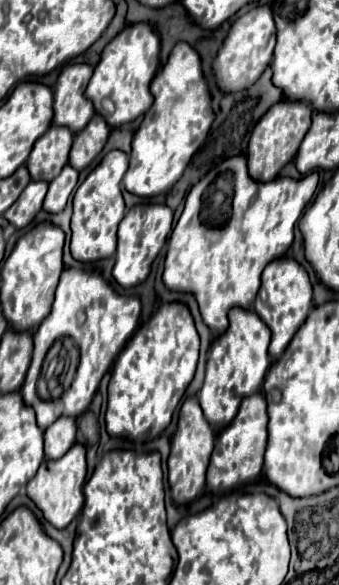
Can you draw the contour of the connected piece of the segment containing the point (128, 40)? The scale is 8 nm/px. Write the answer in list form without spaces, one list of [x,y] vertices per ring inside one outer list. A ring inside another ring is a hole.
[[[145,22],[129,24],[103,48],[101,60],[95,66],[93,78],[85,94],[93,102],[95,110],[109,122],[109,126],[117,128],[149,110],[149,106],[153,104],[149,84],[157,68],[159,68],[159,36]],[[109,102],[113,104],[113,110],[109,108]]]

